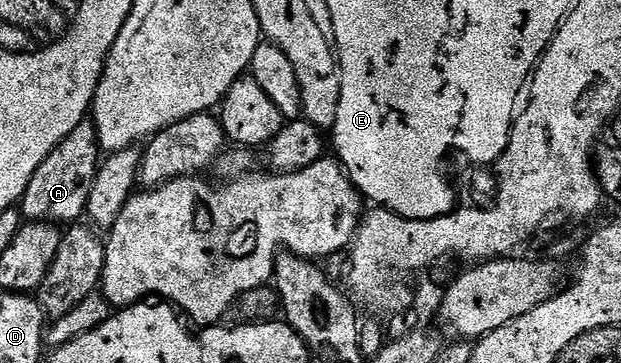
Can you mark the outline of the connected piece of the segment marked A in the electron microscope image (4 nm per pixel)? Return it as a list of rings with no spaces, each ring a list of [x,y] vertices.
[[[84,121],[78,124],[33,173],[33,179],[19,204],[24,218],[27,221],[50,221],[58,225],[78,222],[86,212],[89,191],[95,182],[100,160],[99,136],[94,122]]]

